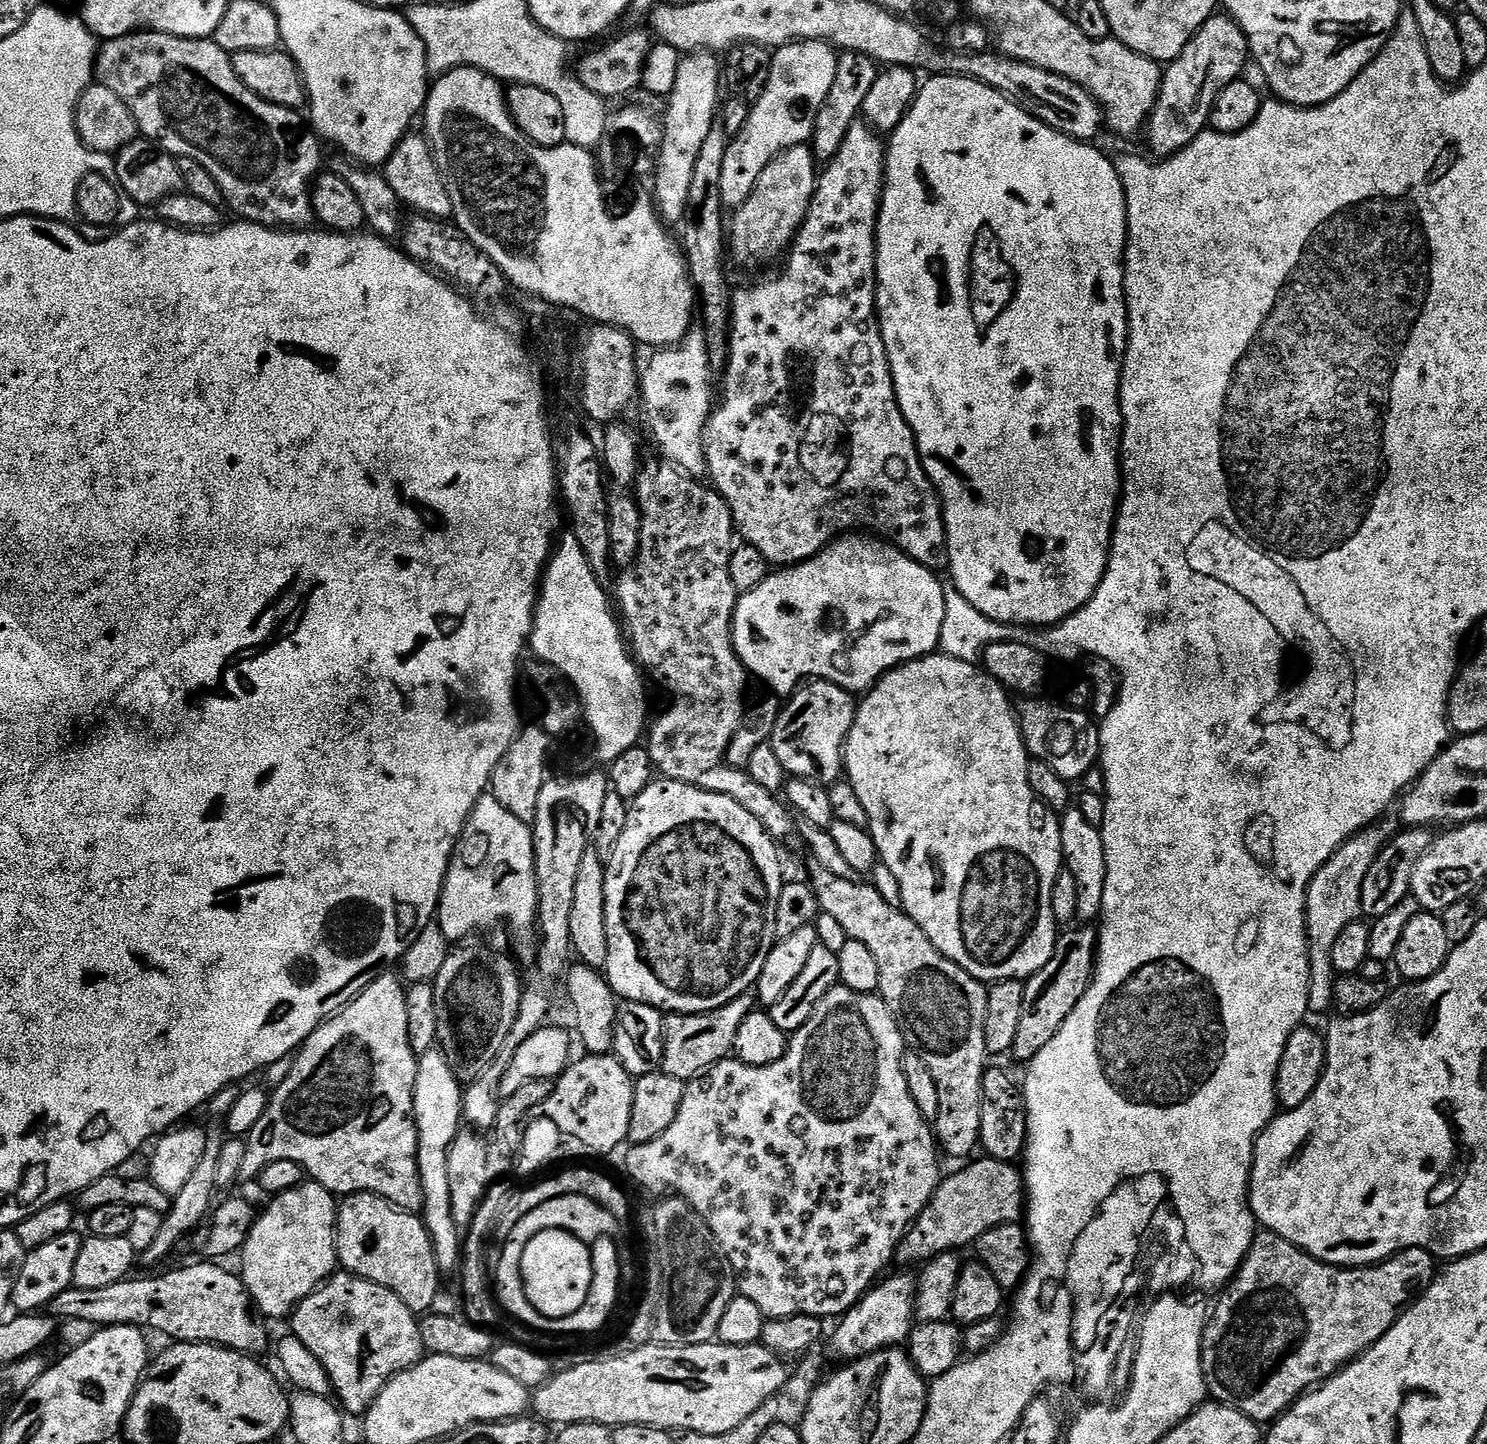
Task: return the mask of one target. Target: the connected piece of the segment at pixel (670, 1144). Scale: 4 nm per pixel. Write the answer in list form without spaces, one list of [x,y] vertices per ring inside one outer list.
[[[843,986],[831,988],[816,1004],[802,1027],[791,1033],[788,1050],[782,1059],[766,1066],[750,1066],[735,1058],[719,1060],[703,1076],[685,1087],[678,1118],[670,1130],[656,1140],[629,1147],[624,1164],[642,1187],[652,1192],[669,1188],[676,1192],[672,1194],[685,1200],[703,1218],[716,1236],[716,1242],[734,1273],[739,1295],[750,1298],[750,1302],[762,1310],[765,1318],[843,1317],[885,1275],[884,1267],[893,1263],[897,1246],[914,1221],[924,1213],[925,1206],[932,1201],[942,1179],[941,1157],[938,1155],[933,1125],[918,1110],[914,1098],[910,1096],[910,1086],[906,1084],[905,1051],[904,1033],[879,995],[855,992]]]

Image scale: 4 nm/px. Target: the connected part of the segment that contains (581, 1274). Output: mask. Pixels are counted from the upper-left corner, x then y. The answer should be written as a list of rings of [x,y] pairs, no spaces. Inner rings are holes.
[[[546,1230],[538,1238],[530,1238],[520,1259],[524,1293],[548,1320],[561,1320],[577,1312],[590,1294],[592,1250],[581,1237],[562,1230]]]

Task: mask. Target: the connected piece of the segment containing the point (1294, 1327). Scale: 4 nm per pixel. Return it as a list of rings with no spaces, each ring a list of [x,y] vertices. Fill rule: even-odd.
[[[1267,1230],[1257,1231],[1256,1240],[1250,1246],[1244,1261],[1240,1263],[1240,1269],[1227,1285],[1226,1293],[1228,1292],[1228,1296],[1232,1300],[1225,1302],[1224,1312],[1218,1313],[1217,1316],[1215,1313],[1204,1329],[1204,1341],[1200,1347],[1200,1365],[1204,1371],[1204,1386],[1207,1395],[1215,1403],[1232,1405],[1242,1414],[1249,1416],[1251,1420],[1257,1422],[1279,1420],[1305,1392],[1329,1380],[1341,1368],[1351,1364],[1356,1357],[1362,1355],[1367,1348],[1373,1348],[1395,1326],[1396,1319],[1399,1318],[1406,1305],[1423,1296],[1425,1290],[1431,1286],[1438,1272],[1438,1268],[1435,1266],[1437,1267],[1434,1258],[1425,1248],[1407,1248],[1406,1251],[1397,1252],[1395,1256],[1367,1268],[1336,1268],[1333,1264],[1324,1264],[1320,1260],[1315,1260],[1310,1254],[1306,1254],[1298,1246],[1286,1242],[1286,1238],[1282,1238],[1278,1234]]]

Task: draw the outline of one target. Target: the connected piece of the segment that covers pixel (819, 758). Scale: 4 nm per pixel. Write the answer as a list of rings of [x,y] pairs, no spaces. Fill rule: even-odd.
[[[812,680],[797,688],[781,707],[770,737],[772,752],[777,762],[789,772],[787,775],[825,786],[837,783],[842,776],[844,742],[852,728],[856,709],[853,693],[828,680]]]

